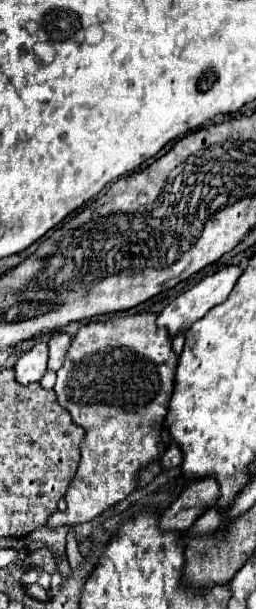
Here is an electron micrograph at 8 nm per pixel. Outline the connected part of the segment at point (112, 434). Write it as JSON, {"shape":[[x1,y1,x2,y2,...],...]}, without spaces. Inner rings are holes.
{"shape":[[155,313,113,315,105,321,83,325,73,335,53,391,73,423,83,427,85,437,77,473,65,493,67,511,53,513,45,523,47,527,91,521,131,495,137,485,137,471,163,455,161,423,173,393,177,355,171,349,167,331,159,329,155,319],[95,357,101,367,95,365]]}

